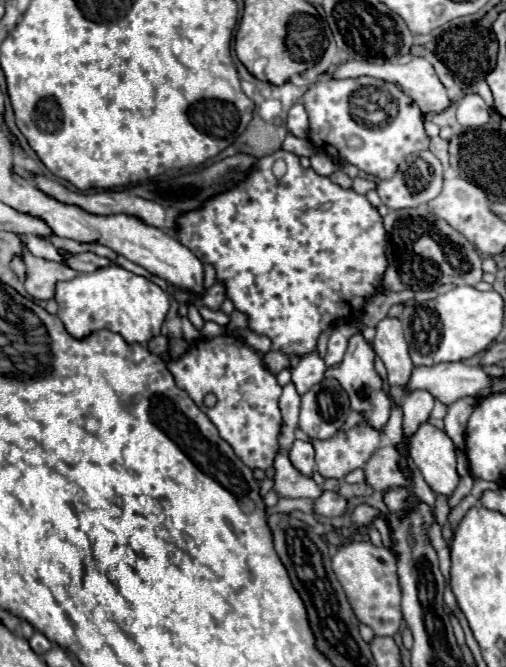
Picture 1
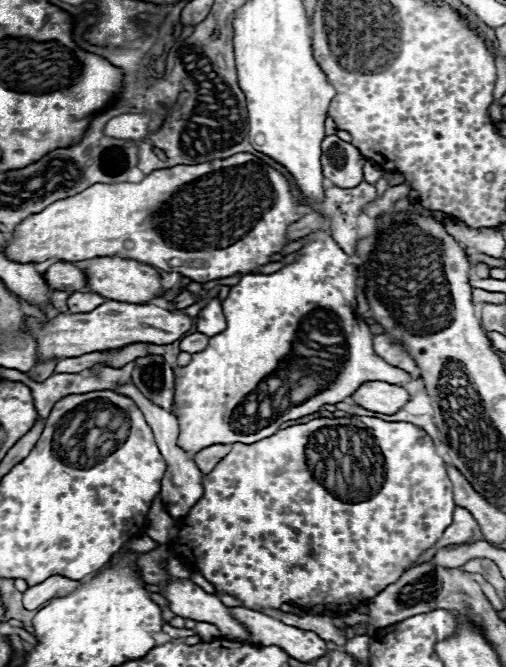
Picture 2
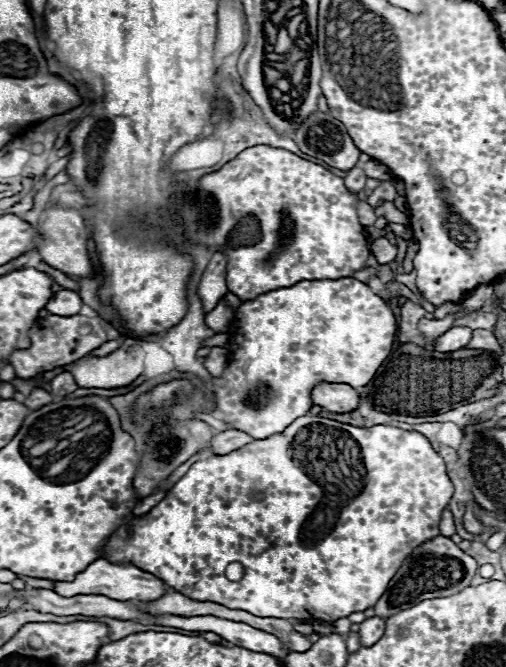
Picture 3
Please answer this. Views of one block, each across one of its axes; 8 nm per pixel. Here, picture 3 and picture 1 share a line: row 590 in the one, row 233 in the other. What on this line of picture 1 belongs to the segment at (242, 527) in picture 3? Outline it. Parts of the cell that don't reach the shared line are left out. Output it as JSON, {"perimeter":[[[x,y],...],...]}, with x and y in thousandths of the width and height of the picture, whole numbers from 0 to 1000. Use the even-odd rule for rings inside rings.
{"perimeter":[[[549,225],[534,234],[522,234],[506,243],[498,261],[490,264],[486,273],[470,276],[466,282],[443,288],[443,291],[431,291],[423,294],[419,300],[411,300],[395,315],[387,318],[372,318],[364,321],[356,330],[352,330],[352,348],[348,348],[352,360],[375,372],[387,384],[395,384],[395,390],[403,393],[415,393],[423,402],[427,402],[427,417],[439,420],[447,426],[447,444],[462,453],[462,459],[490,471],[494,477],[494,492],[506,498],[506,501],[526,501],[534,510],[538,510],[538,525],[553,525],[561,531],[573,531],[573,534],[601,534],[609,528],[617,528],[625,522],[625,513],[628,513],[628,504],[636,495],[644,495],[648,489],[656,489],[656,483],[664,483],[672,474],[700,474],[700,468],[715,465],[727,444],[743,441],[747,432],[751,432],[751,423],[755,423],[755,414],[759,414],[759,405],[763,405],[763,348],[759,348],[759,339],[755,339],[755,327],[747,321],[743,312],[731,309],[731,303],[723,300],[723,294],[711,294],[704,291],[696,282],[692,285],[680,285],[672,282],[668,276],[652,273],[652,267],[640,267],[640,264],[628,264],[617,252],[597,252],[593,243],[589,243],[589,234],[573,231],[573,228],[561,228],[561,225]],[[545,237],[557,237],[569,249],[557,273],[549,273],[538,261],[538,246],[545,243]]]}

